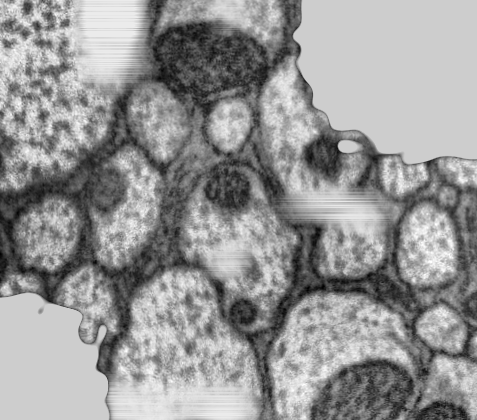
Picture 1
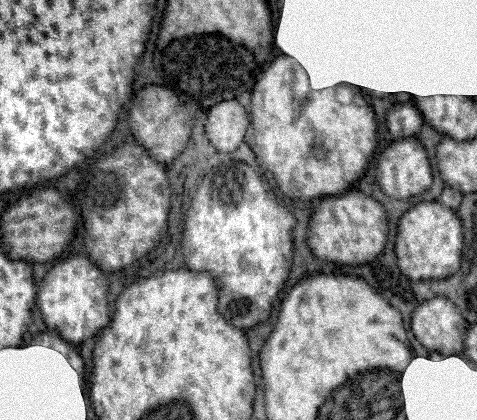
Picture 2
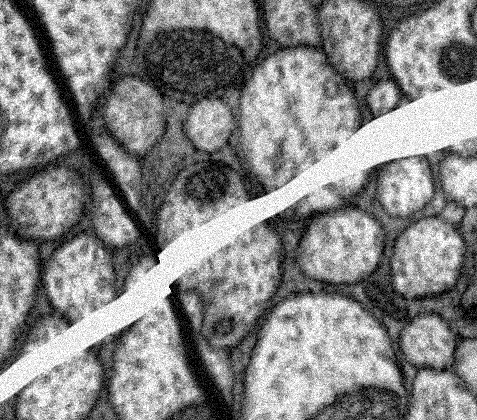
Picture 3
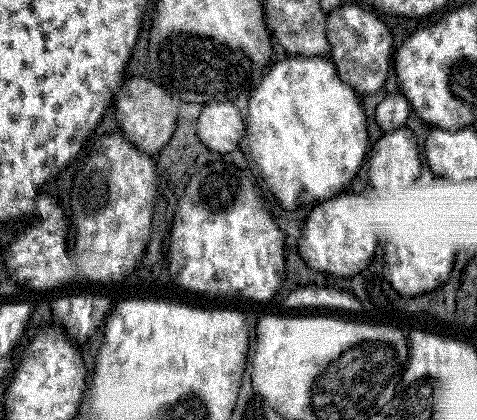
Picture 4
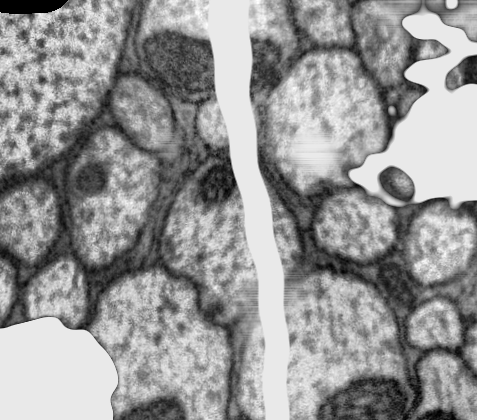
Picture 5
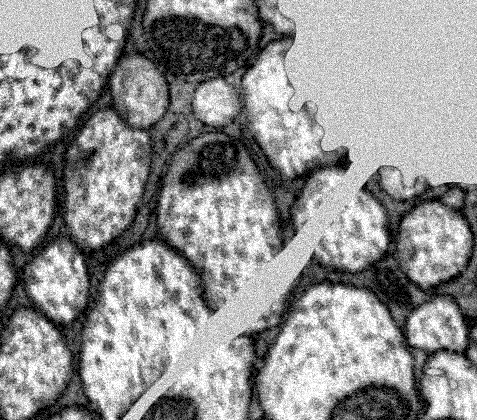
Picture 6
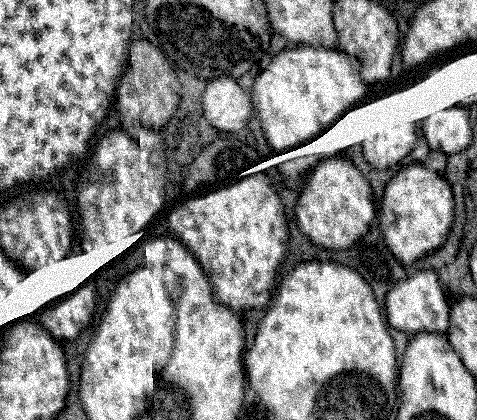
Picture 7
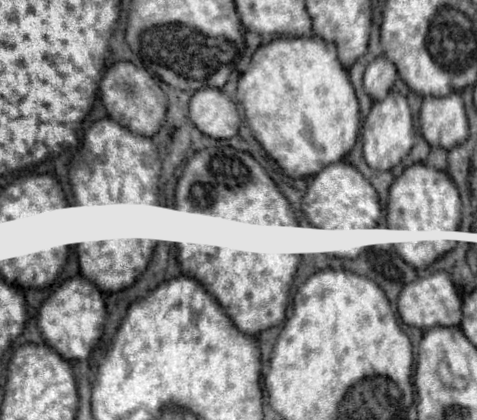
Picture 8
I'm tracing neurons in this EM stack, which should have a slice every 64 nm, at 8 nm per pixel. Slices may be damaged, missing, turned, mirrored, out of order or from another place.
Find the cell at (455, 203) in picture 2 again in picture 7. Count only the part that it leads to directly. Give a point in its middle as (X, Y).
(437, 162)

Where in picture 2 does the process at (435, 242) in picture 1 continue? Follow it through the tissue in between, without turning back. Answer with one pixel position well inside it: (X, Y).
(431, 238)

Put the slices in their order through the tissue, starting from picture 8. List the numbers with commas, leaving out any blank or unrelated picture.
8, 7, 6, 5, 4, 3, 2, 1

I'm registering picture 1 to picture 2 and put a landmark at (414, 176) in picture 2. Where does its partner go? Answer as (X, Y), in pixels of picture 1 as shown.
(410, 170)

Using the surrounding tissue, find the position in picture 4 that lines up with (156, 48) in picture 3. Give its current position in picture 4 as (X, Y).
(166, 53)

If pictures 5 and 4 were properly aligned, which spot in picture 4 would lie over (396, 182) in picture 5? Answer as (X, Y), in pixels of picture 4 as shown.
(373, 182)

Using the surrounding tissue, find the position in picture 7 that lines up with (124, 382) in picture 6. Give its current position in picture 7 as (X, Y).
(128, 404)

